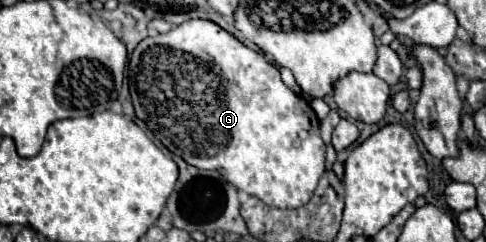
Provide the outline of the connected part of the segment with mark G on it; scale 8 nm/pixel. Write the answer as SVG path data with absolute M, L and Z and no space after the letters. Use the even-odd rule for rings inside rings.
M195 19L173 27L169 33L143 39L129 59L129 89L135 115L171 153L183 157L189 165L197 169L217 169L237 189L277 209L297 209L311 199L325 171L325 143L319 135L315 111L281 81L277 67L271 65L263 53L245 47L219 25ZM215 64L221 67L220 87L225 92L221 97L217 93Z

